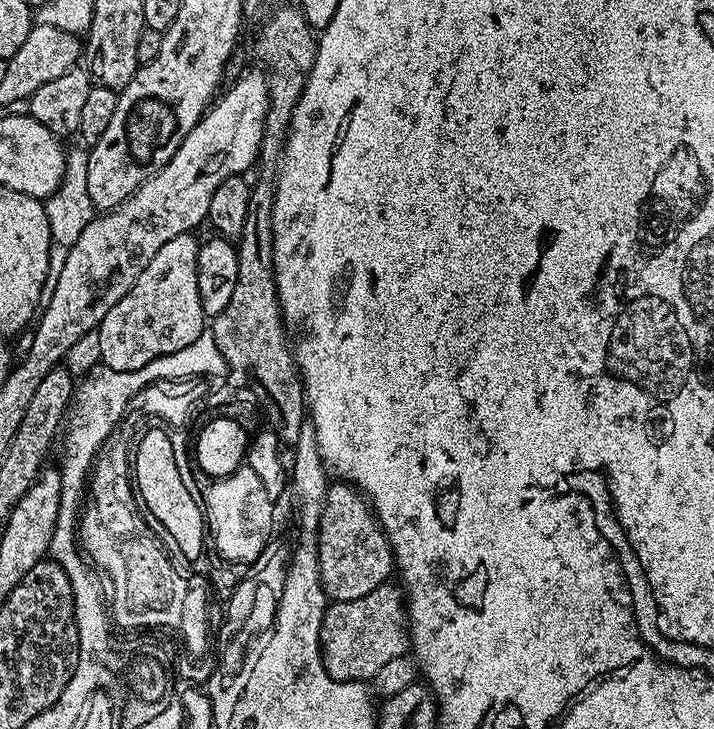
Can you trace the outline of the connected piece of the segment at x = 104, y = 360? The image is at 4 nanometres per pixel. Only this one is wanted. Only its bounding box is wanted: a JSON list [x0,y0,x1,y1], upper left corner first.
[100,232,206,370]

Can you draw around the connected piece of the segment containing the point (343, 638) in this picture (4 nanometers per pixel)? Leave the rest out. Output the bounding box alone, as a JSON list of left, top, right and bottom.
[320,582,410,682]

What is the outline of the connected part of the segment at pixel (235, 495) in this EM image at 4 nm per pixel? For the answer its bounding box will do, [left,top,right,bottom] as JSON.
[207,464,275,564]

